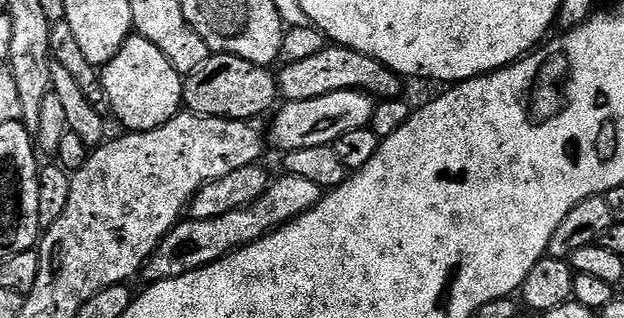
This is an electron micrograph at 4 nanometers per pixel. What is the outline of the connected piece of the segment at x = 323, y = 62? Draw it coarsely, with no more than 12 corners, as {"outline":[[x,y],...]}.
{"outline":[[325,45],[280,69],[290,103],[364,91],[401,94],[401,76],[374,57]]}

